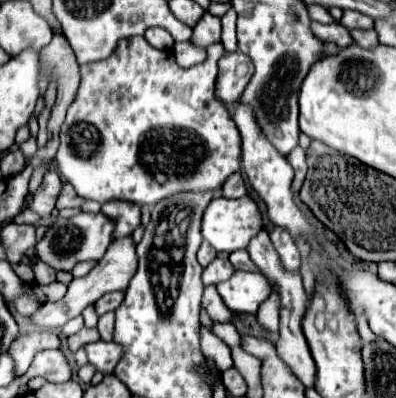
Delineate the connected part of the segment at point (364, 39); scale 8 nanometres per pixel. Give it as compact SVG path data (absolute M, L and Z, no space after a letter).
M351 30L351 38L353 38L361 48L367 48L367 50L373 50L373 48L379 44L375 30Z

